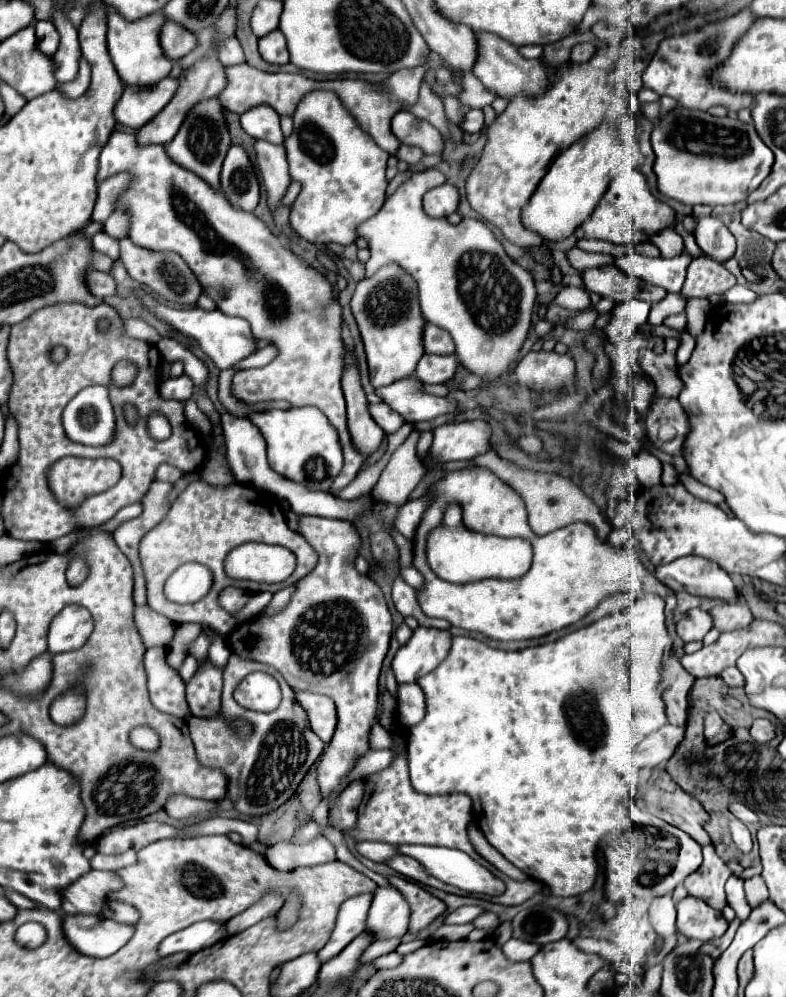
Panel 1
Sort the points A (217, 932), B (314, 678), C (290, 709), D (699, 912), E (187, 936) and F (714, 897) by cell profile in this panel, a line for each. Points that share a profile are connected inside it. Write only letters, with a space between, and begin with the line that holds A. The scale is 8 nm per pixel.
A E
B
C
D
F

